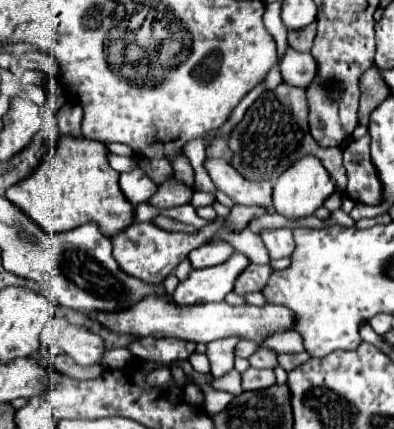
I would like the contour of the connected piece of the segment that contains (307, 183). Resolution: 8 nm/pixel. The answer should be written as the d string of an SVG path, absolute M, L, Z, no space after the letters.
M306 155L306 159L300 159L298 163L294 163L294 167L290 167L290 171L284 171L276 179L274 193L272 193L276 213L292 217L292 219L312 215L318 207L322 207L322 201L334 193L334 185L330 181L332 181L330 173L322 165L322 161L316 159L314 155Z

